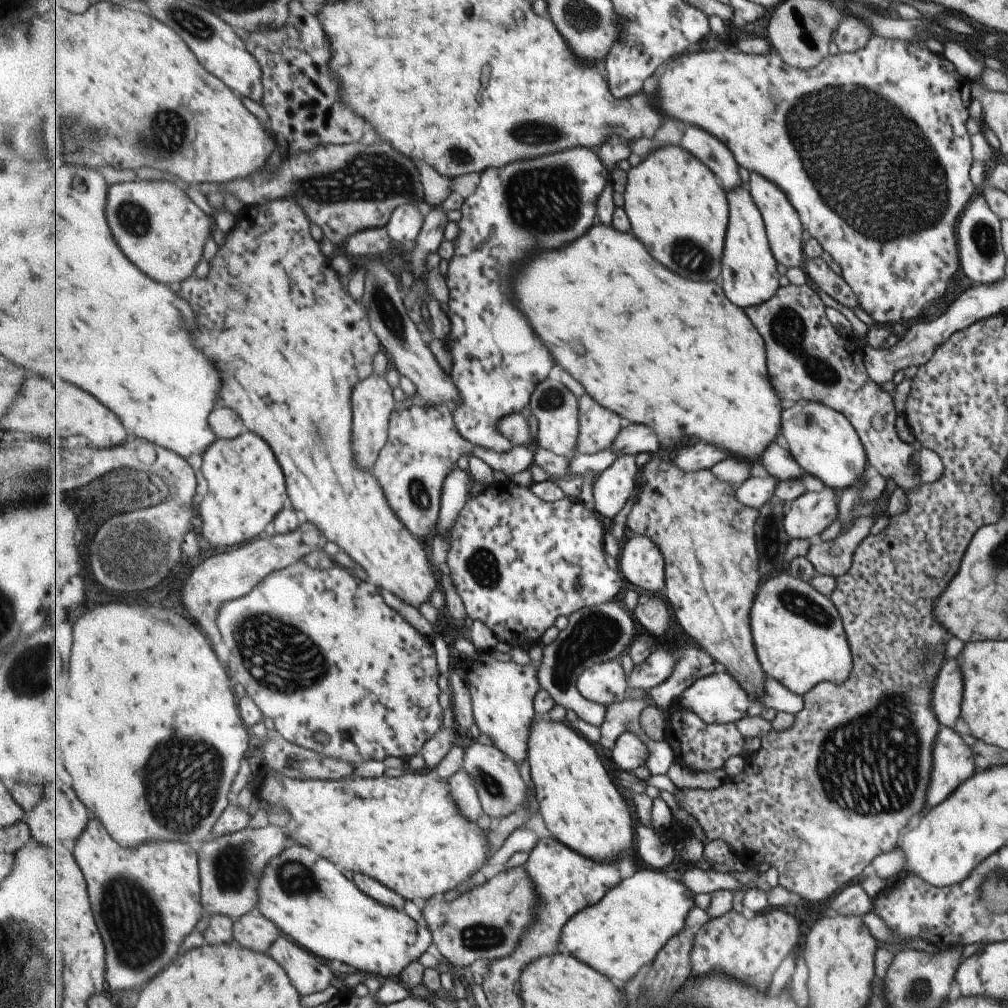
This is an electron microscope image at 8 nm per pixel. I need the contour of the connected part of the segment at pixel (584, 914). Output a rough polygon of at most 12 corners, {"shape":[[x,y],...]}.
{"shape":[[643,868],[579,912],[562,948],[629,982],[685,928],[695,892]]}

